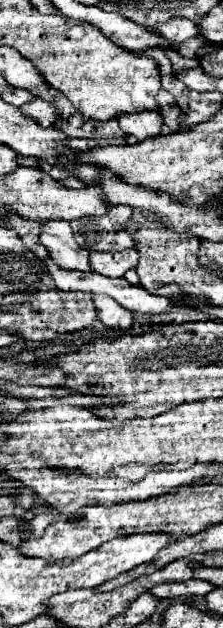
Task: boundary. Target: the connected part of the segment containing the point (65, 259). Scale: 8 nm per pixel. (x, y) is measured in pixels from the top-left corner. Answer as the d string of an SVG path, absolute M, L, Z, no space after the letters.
M46 221L42 225L42 233L40 233L40 243L50 251L52 261L62 267L62 269L76 269L76 271L94 271L88 255L90 251L86 251L84 247L80 247L74 241L72 229L68 221Z

